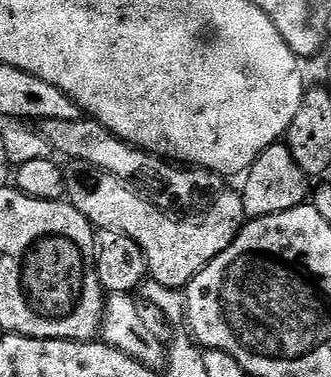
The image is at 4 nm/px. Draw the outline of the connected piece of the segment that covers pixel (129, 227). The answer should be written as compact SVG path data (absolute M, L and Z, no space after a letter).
M68 160L63 165L63 169L64 190L68 203L73 204L87 218L93 229L121 231L122 234L126 234L127 238L132 238L141 247L142 254L148 260L148 276L167 288L187 289L192 279L207 264L214 262L214 258L218 258L218 254L222 254L222 250L226 250L226 246L230 246L234 242L234 238L238 238L238 234L244 229L246 223L243 198L241 193L236 190L234 192L221 191L207 211L203 213L204 220L196 220L200 218L177 219L173 213L164 212L146 198L142 198L133 188L123 184L114 174L106 174L106 170L102 170L98 166L90 166L90 162Z

